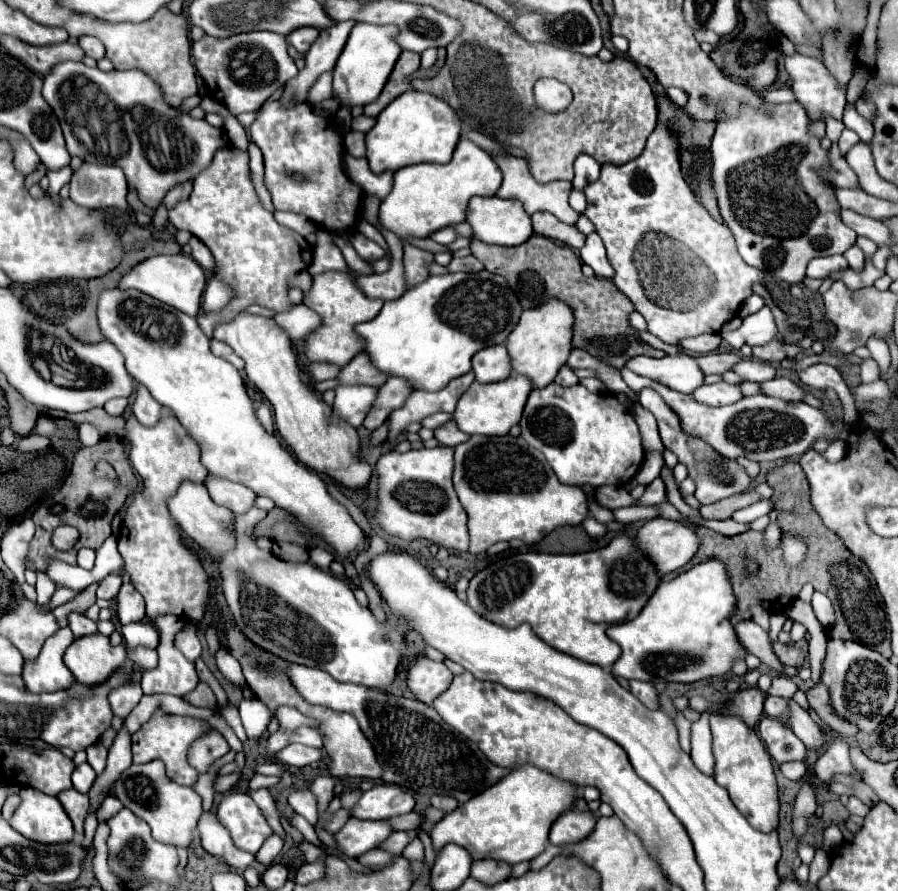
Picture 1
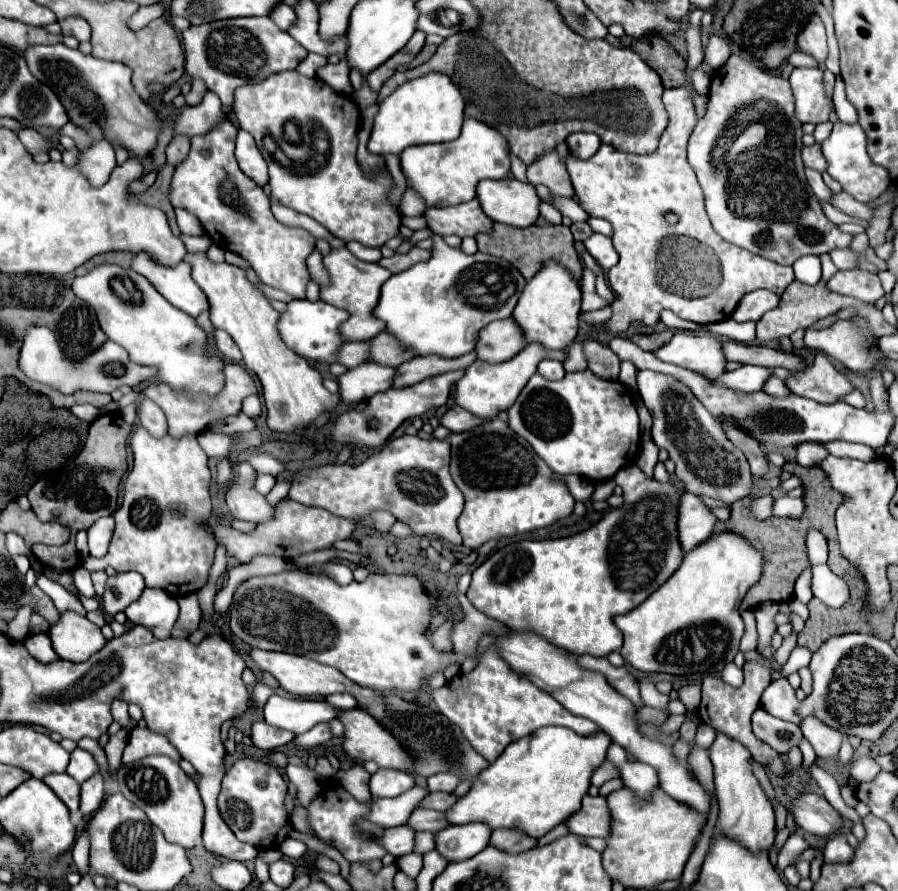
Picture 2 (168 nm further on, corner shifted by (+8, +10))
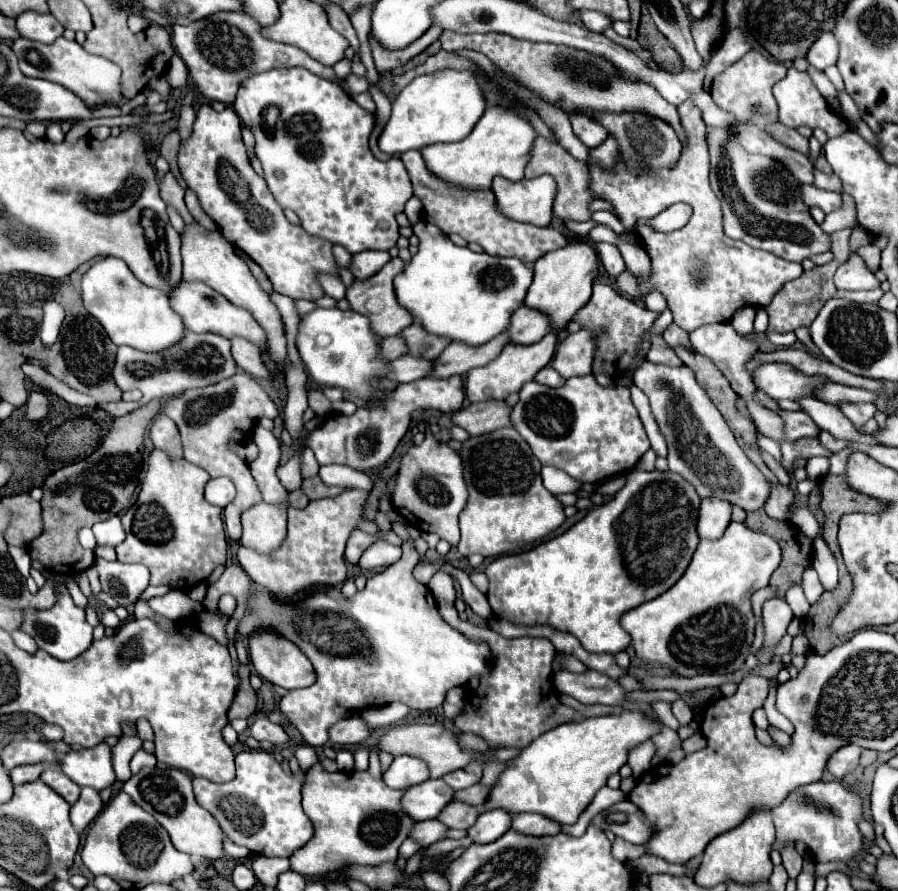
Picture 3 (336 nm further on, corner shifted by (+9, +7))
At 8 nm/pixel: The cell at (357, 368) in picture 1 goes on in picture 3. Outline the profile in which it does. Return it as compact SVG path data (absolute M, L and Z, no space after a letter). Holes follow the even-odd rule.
M411 323L407 329L401 331L401 339L407 345L407 355L429 359L429 361L439 357L439 353L449 345L449 339L429 335L421 329L421 325L415 323Z

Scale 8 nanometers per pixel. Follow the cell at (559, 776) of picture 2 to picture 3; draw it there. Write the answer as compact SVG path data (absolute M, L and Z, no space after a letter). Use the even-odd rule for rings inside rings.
M633 711L563 723L539 735L507 763L491 787L485 807L479 807L479 811L505 809L511 817L519 813L539 813L559 825L573 825L597 789L605 785L609 773L617 773L619 767L627 763L627 751L657 731L651 719Z

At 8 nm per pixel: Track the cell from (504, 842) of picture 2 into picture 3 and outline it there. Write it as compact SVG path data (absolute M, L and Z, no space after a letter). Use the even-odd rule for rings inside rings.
M521 813L513 817L511 829L517 833L525 833L529 837L547 837L547 835L557 835L561 827L555 821L549 821L537 813Z

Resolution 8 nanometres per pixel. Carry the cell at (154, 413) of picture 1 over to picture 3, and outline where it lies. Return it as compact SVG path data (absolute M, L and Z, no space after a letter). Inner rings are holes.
M161 413L161 415L157 415L151 421L149 437L151 437L153 445L157 449L169 453L169 457L173 457L173 459L181 459L183 457L183 449L181 449L181 439L179 439L177 425L167 415Z

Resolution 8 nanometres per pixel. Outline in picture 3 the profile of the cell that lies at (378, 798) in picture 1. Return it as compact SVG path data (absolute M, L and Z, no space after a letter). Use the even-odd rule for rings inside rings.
M399 755L393 759L389 769L383 773L385 785L391 789L409 789L429 777L427 765L421 759L409 757L409 755Z

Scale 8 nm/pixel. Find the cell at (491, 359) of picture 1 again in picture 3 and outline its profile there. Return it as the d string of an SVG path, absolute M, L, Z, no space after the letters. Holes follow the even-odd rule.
M519 307L509 323L509 343L513 345L529 345L541 341L551 331L549 319L543 313L537 313L527 307Z

